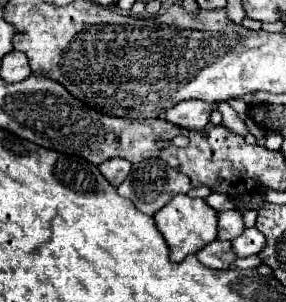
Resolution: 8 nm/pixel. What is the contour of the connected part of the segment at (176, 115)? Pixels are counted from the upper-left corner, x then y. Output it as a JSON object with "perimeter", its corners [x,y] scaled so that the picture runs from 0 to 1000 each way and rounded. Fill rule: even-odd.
{"perimeter":[[[643,331],[601,351],[573,391],[650,430],[713,430],[720,411],[734,404],[734,377],[741,377],[734,344],[713,344],[706,331]]]}

